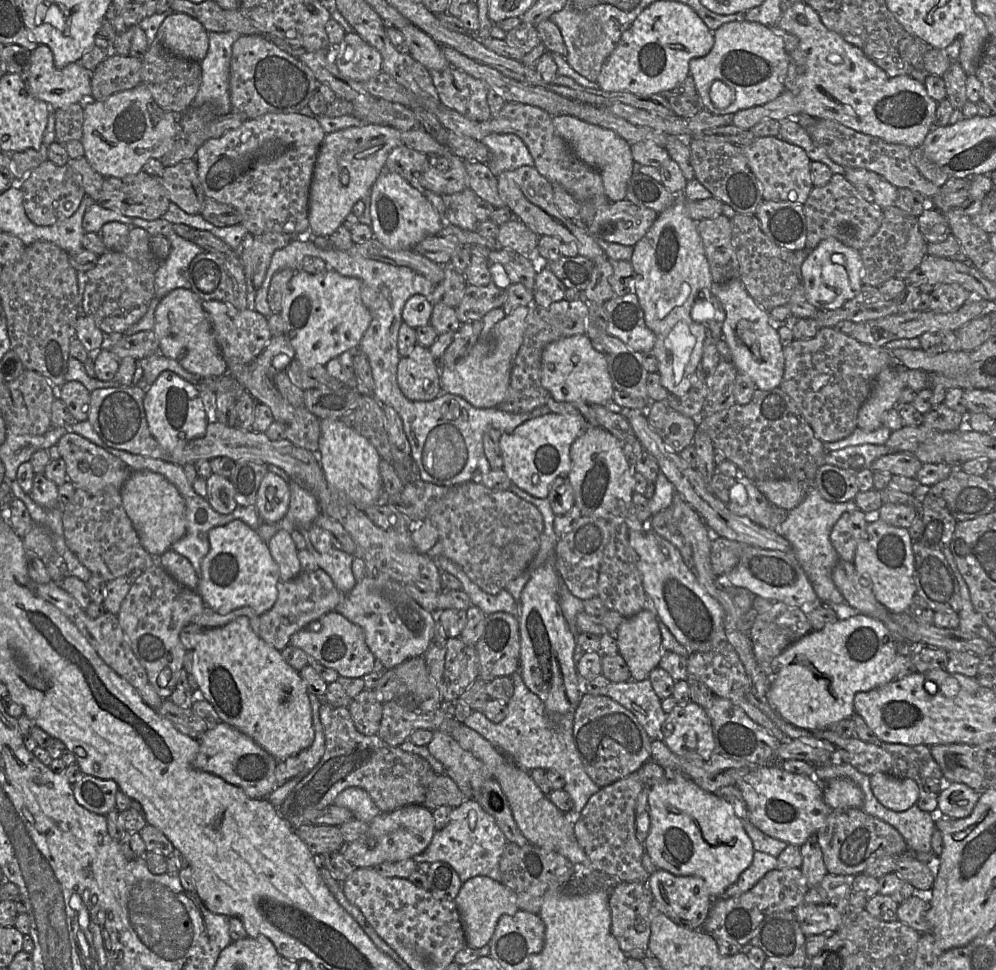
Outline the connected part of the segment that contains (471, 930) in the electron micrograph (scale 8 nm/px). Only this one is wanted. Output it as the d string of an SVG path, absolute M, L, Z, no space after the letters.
M476 876L464 882L454 903L459 911L467 946L474 949L489 944L503 915L513 915L519 910L515 894L504 884L487 876Z

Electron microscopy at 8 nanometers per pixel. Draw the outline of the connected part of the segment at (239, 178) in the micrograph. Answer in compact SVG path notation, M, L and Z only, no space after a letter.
M268 113L249 119L197 150L195 161L204 194L238 210L252 236L281 232L294 239L307 237L310 185L325 136L318 117Z

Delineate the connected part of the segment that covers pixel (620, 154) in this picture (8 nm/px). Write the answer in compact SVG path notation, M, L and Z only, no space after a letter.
M570 115L552 116L556 132L568 143L573 154L601 174L606 196L610 201L625 198L627 182L634 173L631 144L613 130L590 124Z

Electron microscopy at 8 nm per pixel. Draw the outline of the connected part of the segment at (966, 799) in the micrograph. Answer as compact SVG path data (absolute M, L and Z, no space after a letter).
M947 781L944 785L944 789L938 793L937 811L945 815L945 817L950 817L952 819L968 817L973 812L980 794L980 792L975 791L966 784Z

